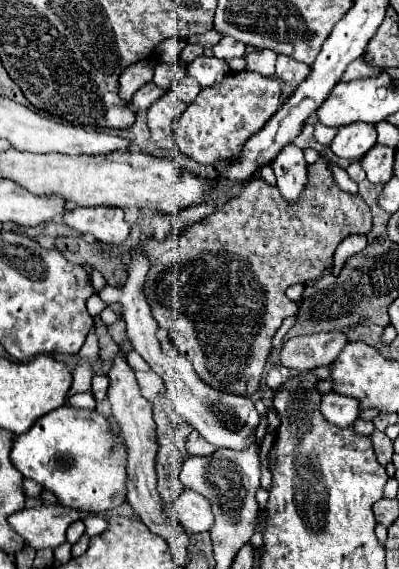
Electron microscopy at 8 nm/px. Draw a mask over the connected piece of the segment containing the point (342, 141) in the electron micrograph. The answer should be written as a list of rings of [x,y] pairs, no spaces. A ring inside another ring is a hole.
[[[343,125],[337,137],[331,141],[331,151],[337,157],[359,161],[377,143],[377,131],[373,125]]]

